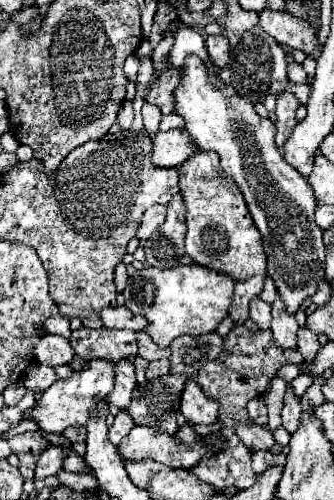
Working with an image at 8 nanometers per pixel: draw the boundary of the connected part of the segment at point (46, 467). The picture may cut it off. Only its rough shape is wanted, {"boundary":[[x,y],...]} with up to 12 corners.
{"boundary":[[48,445],[38,459],[34,479],[46,479],[62,469],[64,453]]}

